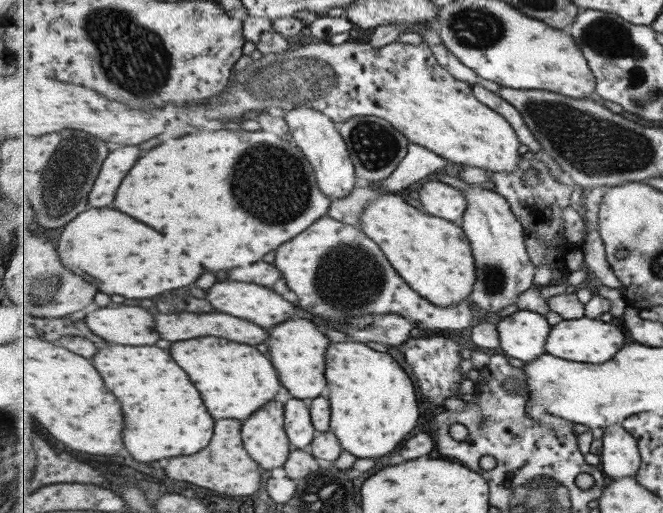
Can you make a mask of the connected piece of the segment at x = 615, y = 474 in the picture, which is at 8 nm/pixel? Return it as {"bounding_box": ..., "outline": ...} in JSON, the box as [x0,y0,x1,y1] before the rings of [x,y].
{"bounding_box":[601,423,643,479],"outline":[[[621,423],[603,430],[601,459],[604,474],[613,479],[635,477],[643,466],[636,437]]]}

